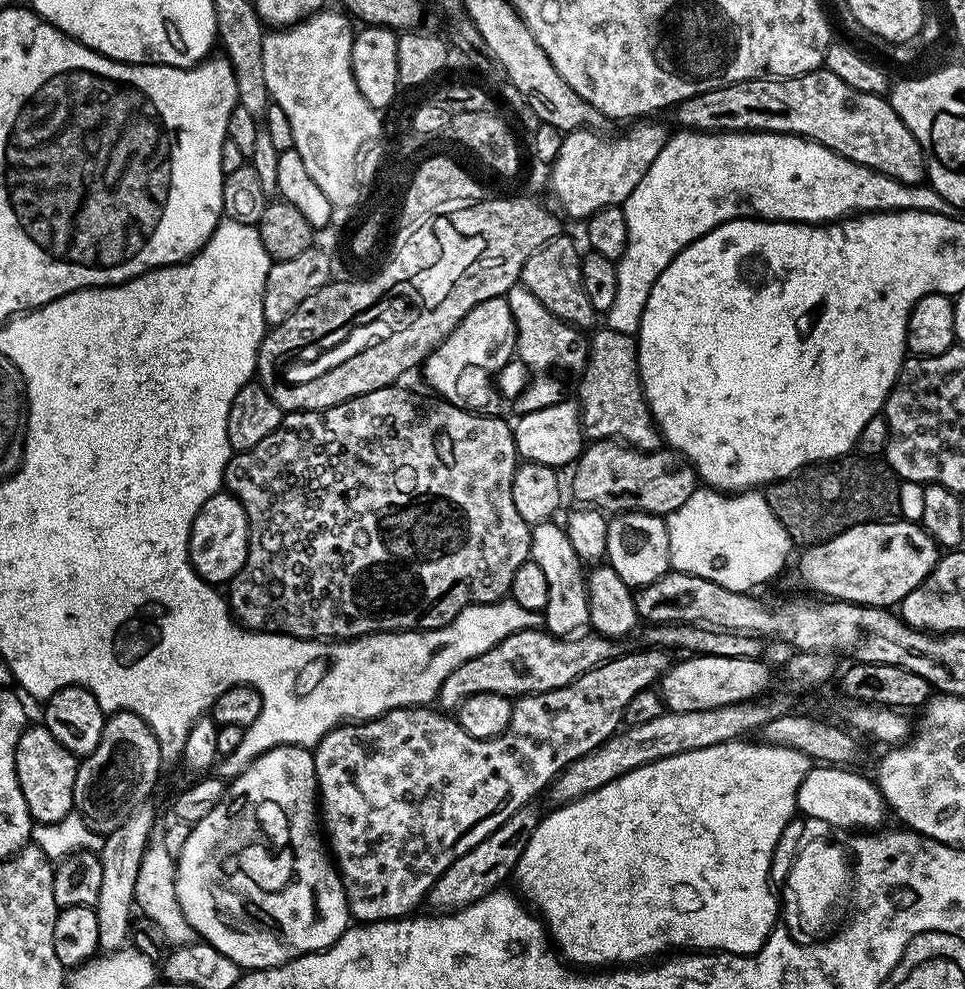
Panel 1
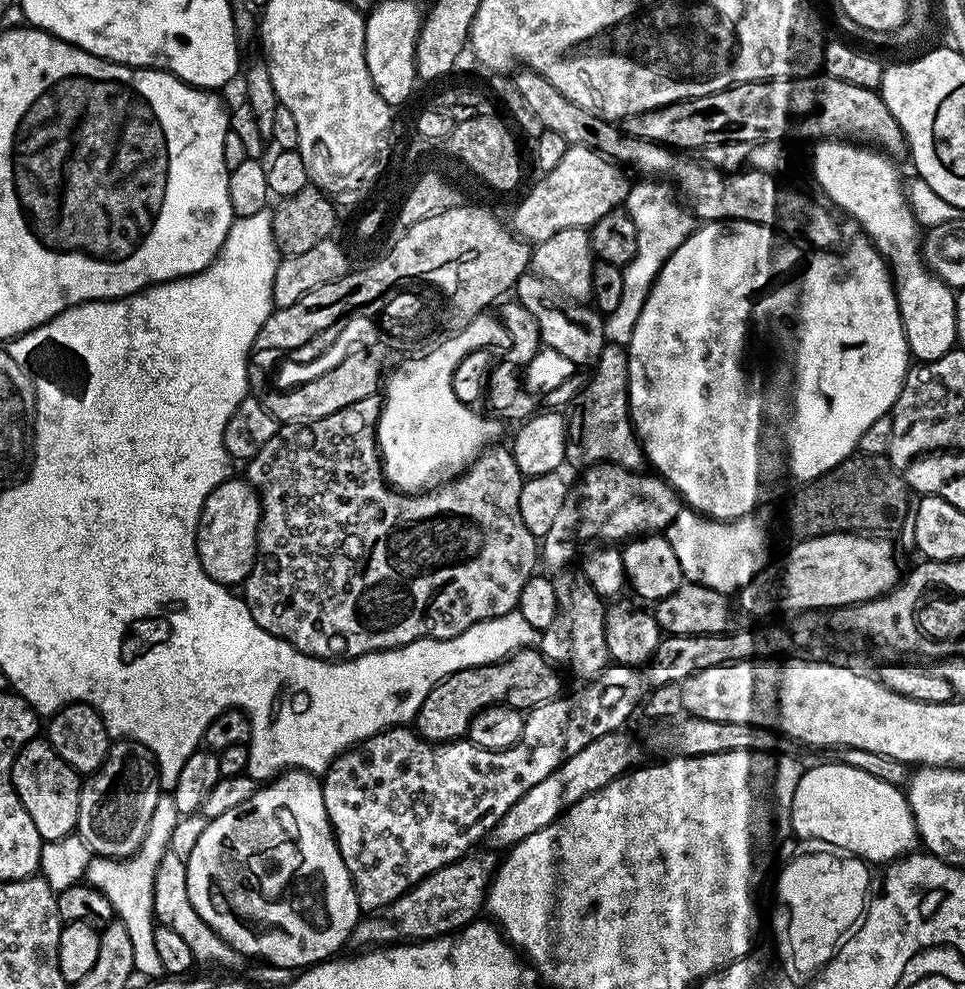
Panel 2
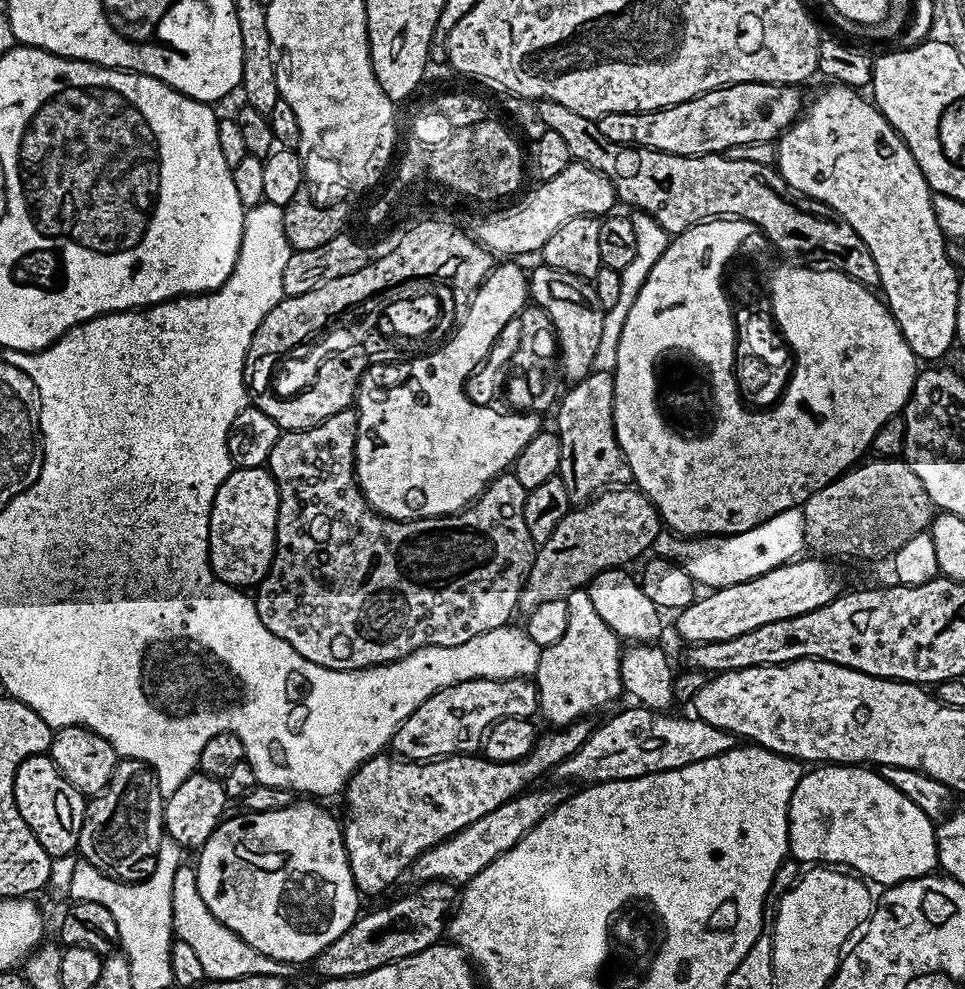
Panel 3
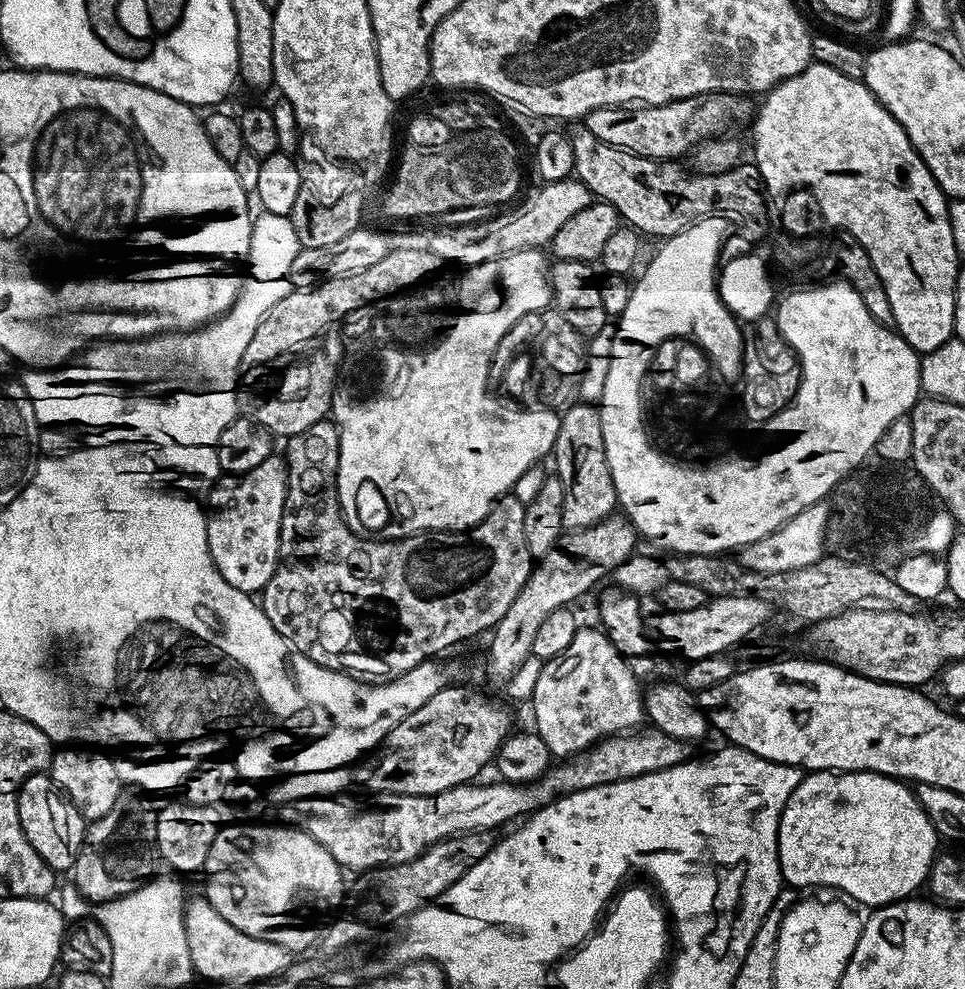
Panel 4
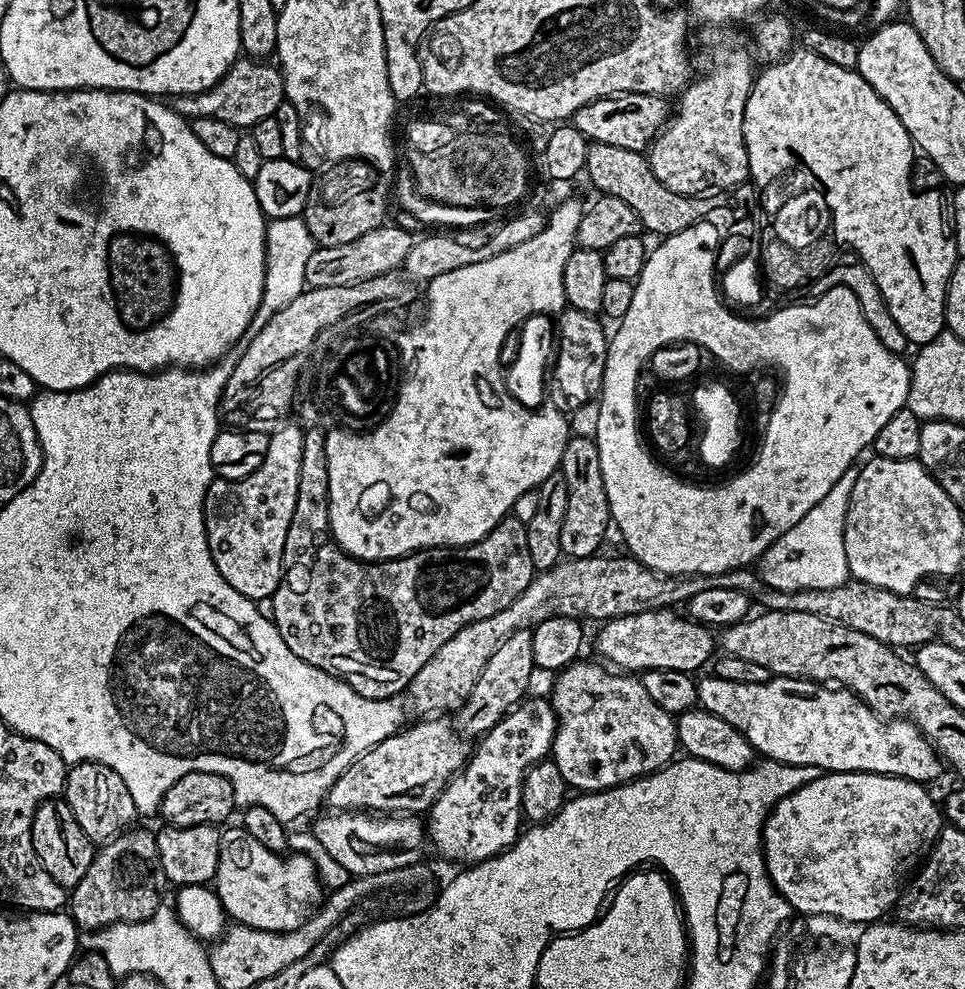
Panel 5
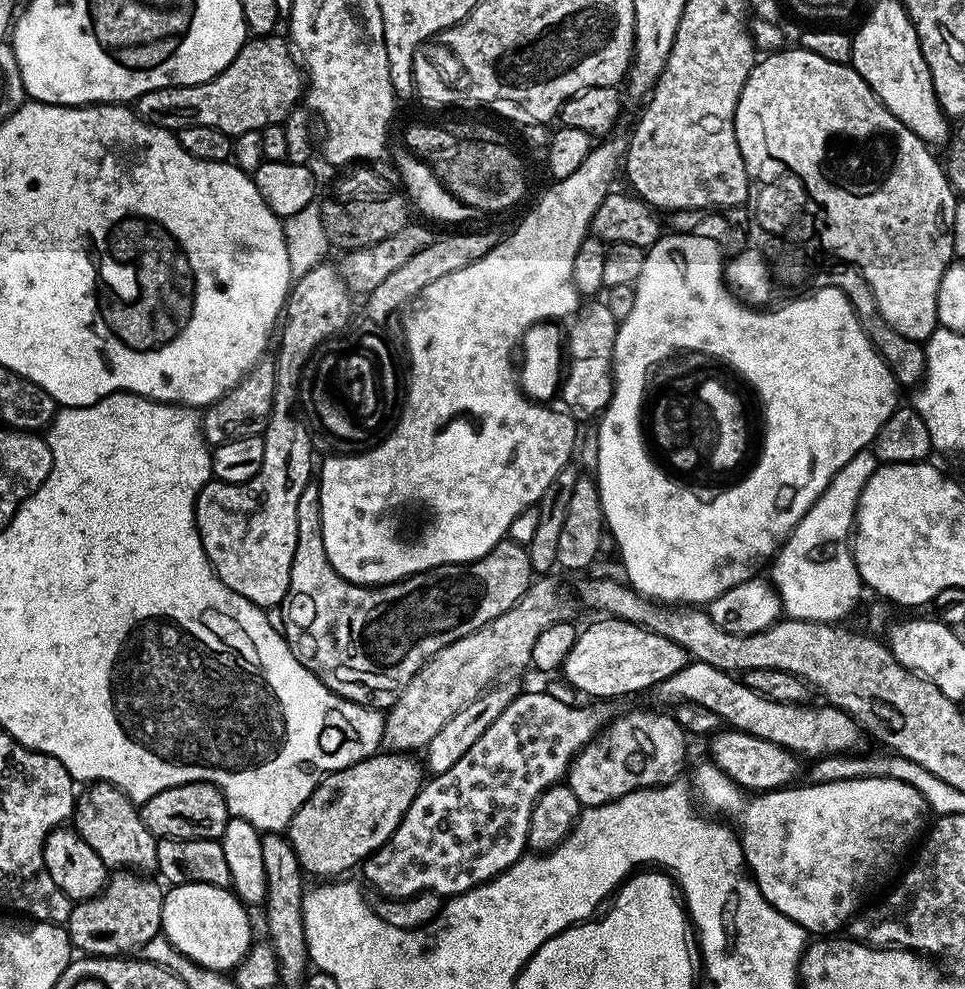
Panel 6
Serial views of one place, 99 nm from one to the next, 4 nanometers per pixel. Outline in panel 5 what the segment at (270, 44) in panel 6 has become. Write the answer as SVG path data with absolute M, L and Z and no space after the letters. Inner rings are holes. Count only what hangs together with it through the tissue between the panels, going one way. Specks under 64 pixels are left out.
M238 58L228 67L227 74L206 92L193 92L187 96L172 96L170 107L189 121L198 118L218 118L230 126L251 130L262 118L276 115L278 106L285 103L284 76L275 63L260 58Z

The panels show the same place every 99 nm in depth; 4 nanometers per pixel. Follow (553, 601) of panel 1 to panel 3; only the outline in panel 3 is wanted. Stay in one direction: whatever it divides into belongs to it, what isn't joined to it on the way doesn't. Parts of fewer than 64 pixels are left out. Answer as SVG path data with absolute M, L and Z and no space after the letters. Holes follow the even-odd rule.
M586 590L571 592L566 597L570 619L566 625L566 631L558 642L540 649L538 666L534 673L536 689L540 695L539 711L544 712L544 716L549 720L549 725L563 726L572 724L575 720L582 720L591 717L591 712L596 712L599 708L604 708L607 704L615 702L622 696L624 682L620 677L620 657L622 655L622 640L617 634L602 620L594 604L590 600L590 594Z

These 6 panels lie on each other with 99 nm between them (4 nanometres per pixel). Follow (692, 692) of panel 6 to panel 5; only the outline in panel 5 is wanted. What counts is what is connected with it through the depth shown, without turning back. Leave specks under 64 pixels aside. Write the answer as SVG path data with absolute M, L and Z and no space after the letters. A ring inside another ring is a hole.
M714 674L698 684L698 704L710 714L730 722L752 743L761 757L783 764L812 764L830 772L873 772L879 776L900 776L904 780L929 782L940 776L942 757L935 744L927 740L917 724L903 718L881 718L868 704L839 687L814 680L799 680L789 676L773 676L766 682L726 682Z

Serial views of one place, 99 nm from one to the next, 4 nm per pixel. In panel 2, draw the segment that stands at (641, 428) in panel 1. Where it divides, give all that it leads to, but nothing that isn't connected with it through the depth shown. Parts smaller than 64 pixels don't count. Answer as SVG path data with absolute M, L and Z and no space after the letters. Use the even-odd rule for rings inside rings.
M605 343L602 354L591 365L592 377L581 387L566 412L568 441L566 460L576 470L593 468L596 464L620 464L640 470L645 467L644 449L632 428L628 413L628 354L619 344Z

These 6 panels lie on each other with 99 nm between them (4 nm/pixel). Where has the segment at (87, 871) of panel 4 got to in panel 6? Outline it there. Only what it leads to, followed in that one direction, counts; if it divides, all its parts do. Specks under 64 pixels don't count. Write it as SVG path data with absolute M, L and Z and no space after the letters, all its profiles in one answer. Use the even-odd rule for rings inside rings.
M116 870L109 875L108 882L105 884L104 889L100 892L98 896L92 897L91 900L81 900L79 902L73 903L72 912L66 921L66 931L68 934L68 940L72 944L73 949L77 953L83 954L85 956L122 956L127 957L129 954L135 950L143 949L146 942L150 942L155 936L161 935L162 932L162 906L164 905L164 893L165 889L163 887L159 888L152 880L147 880L147 875L141 874L136 870Z

